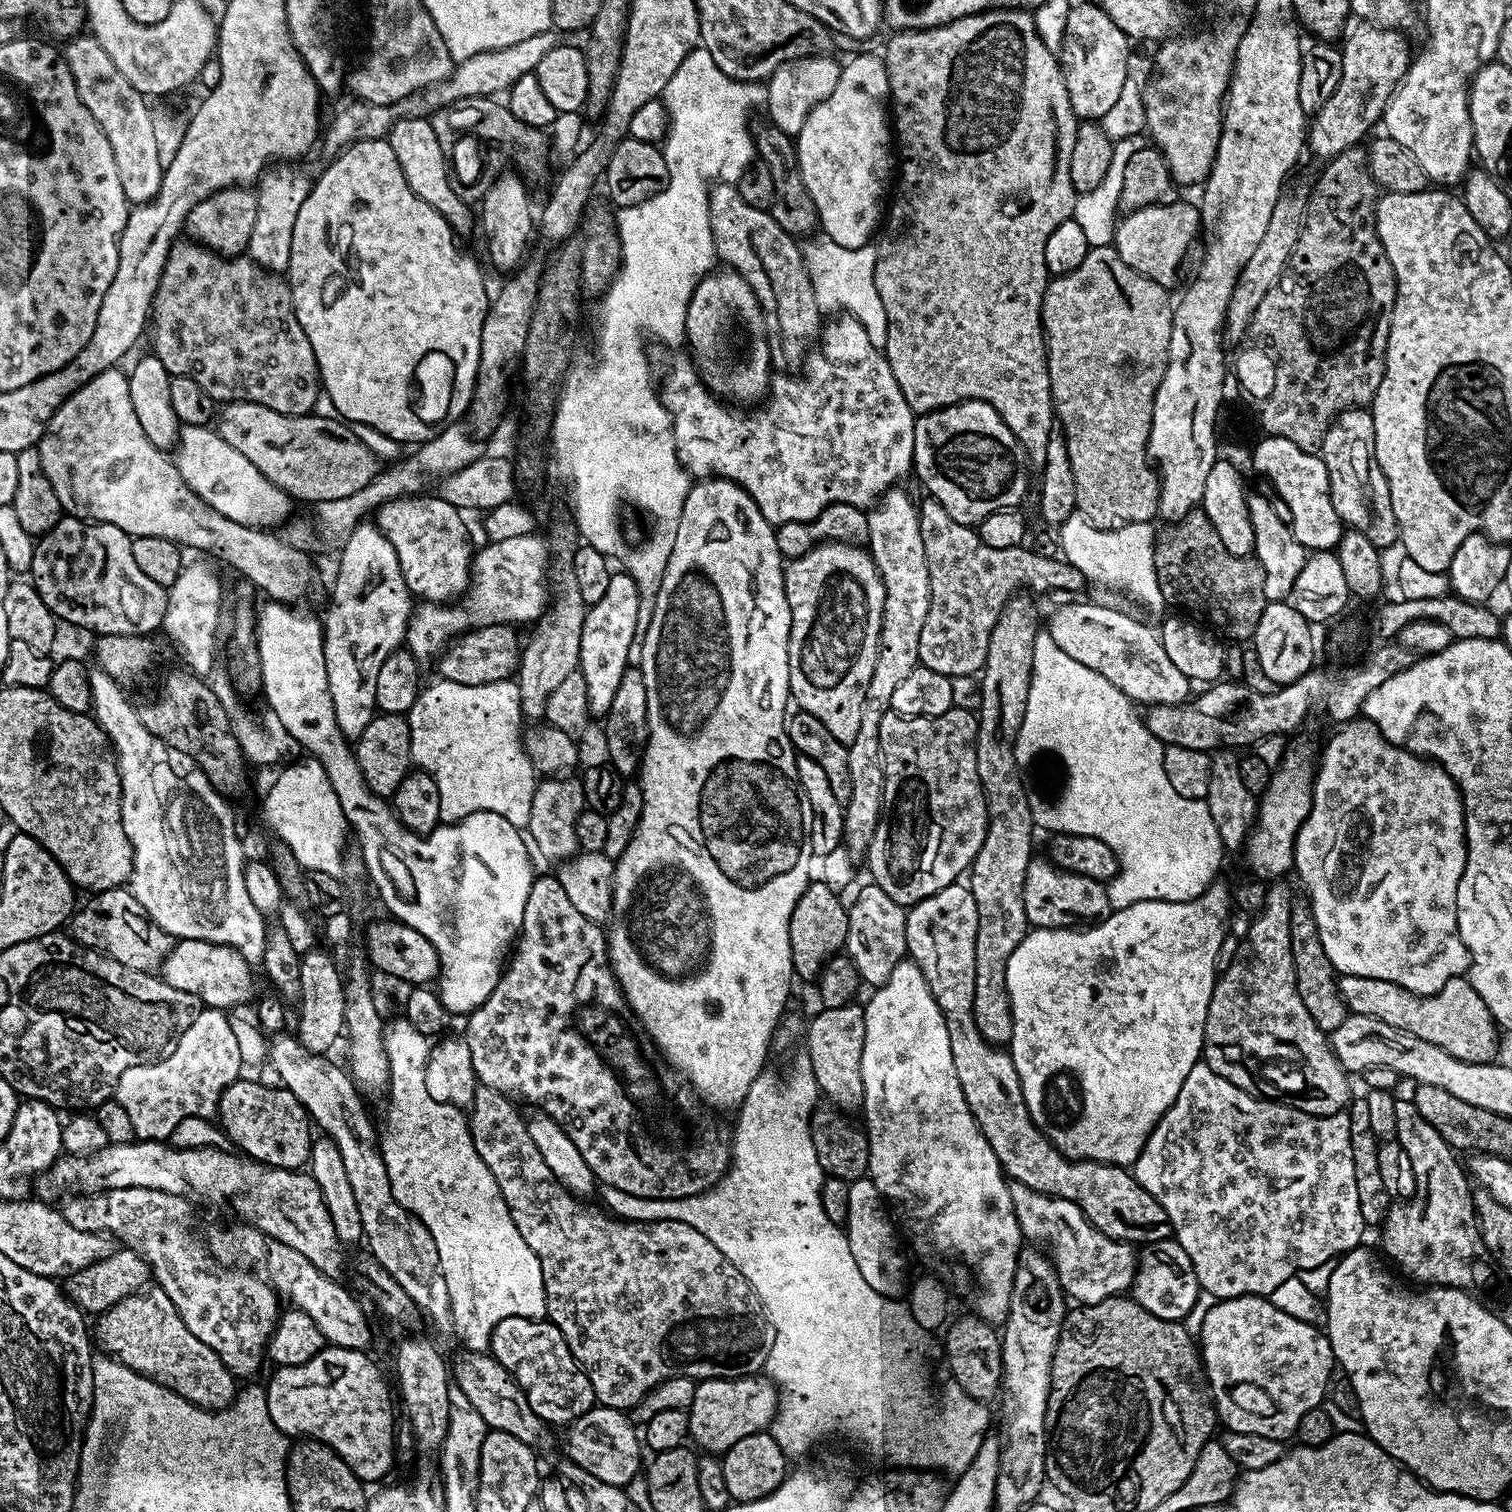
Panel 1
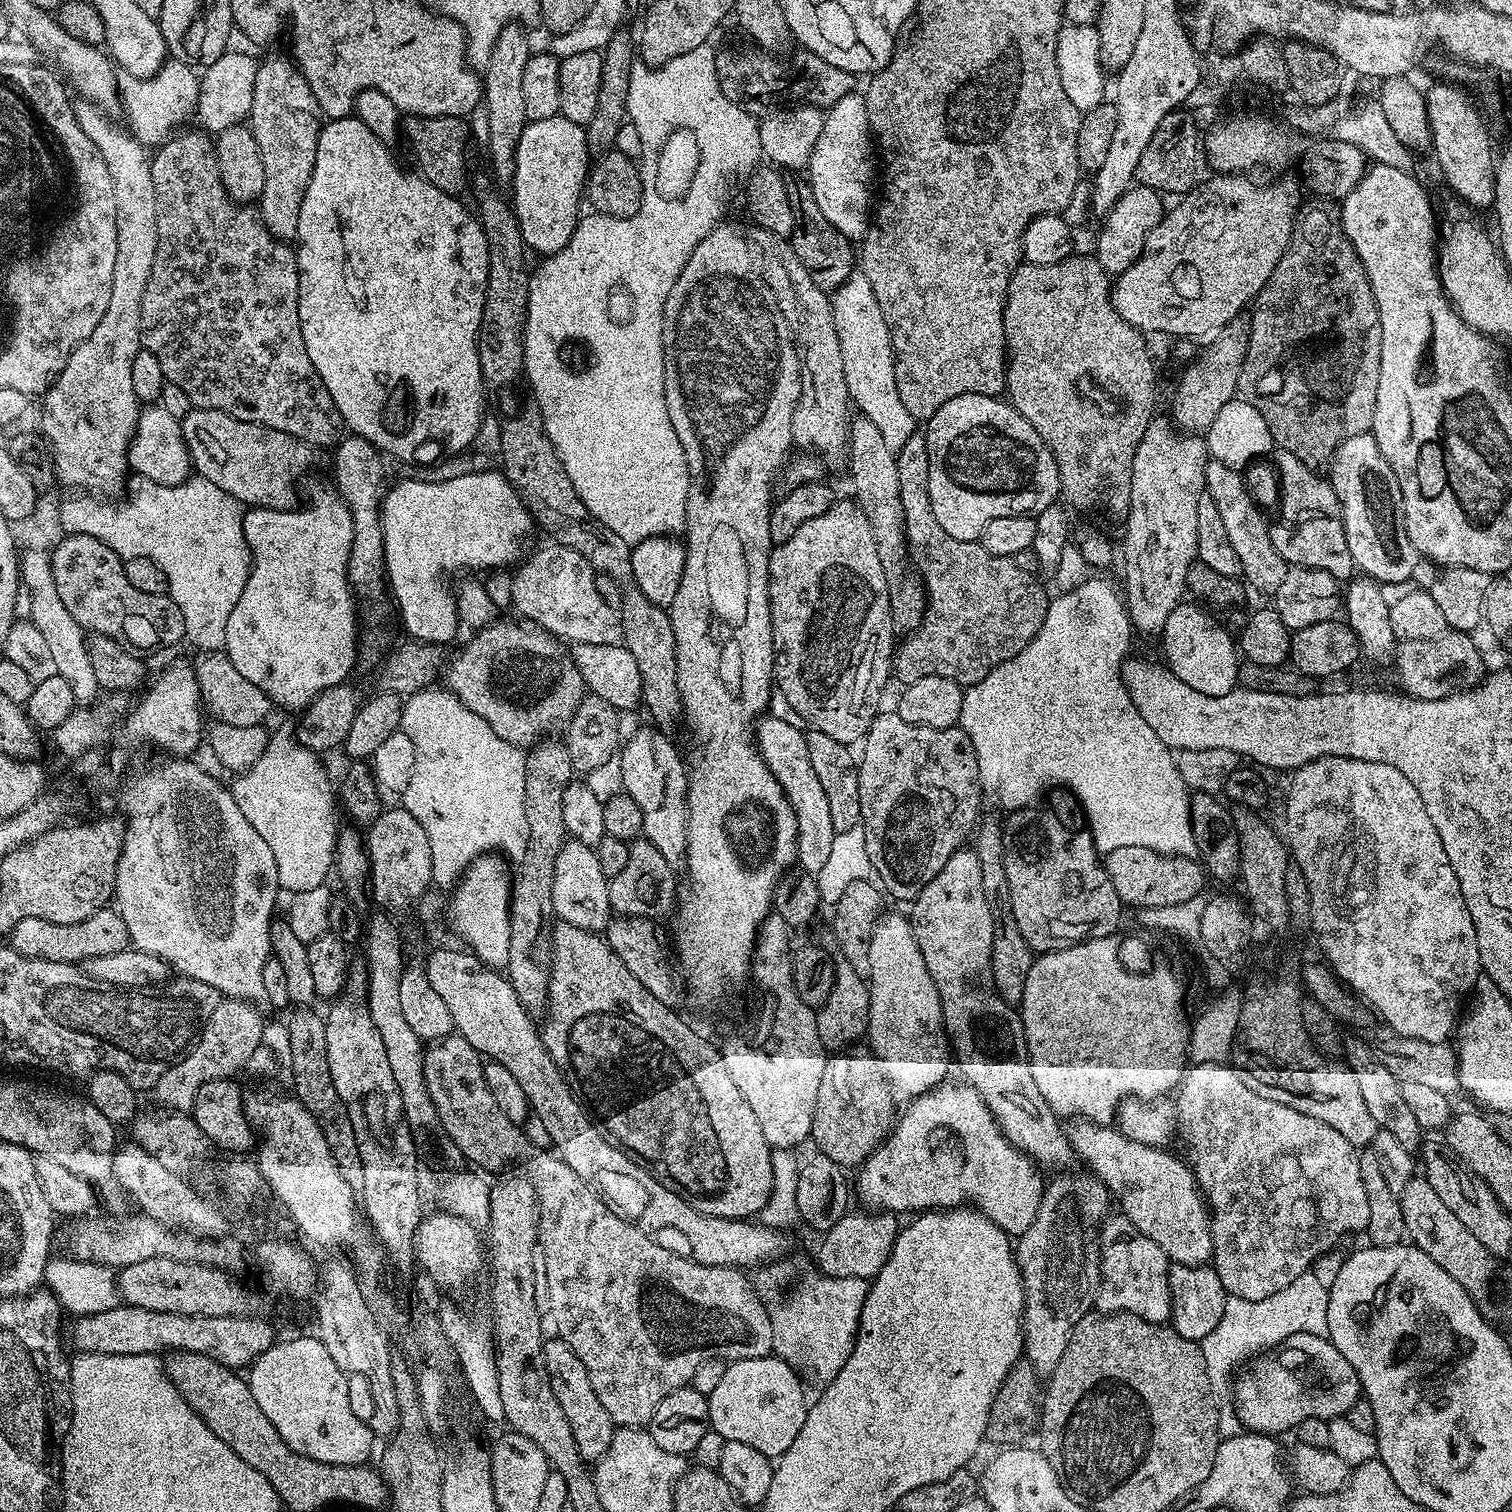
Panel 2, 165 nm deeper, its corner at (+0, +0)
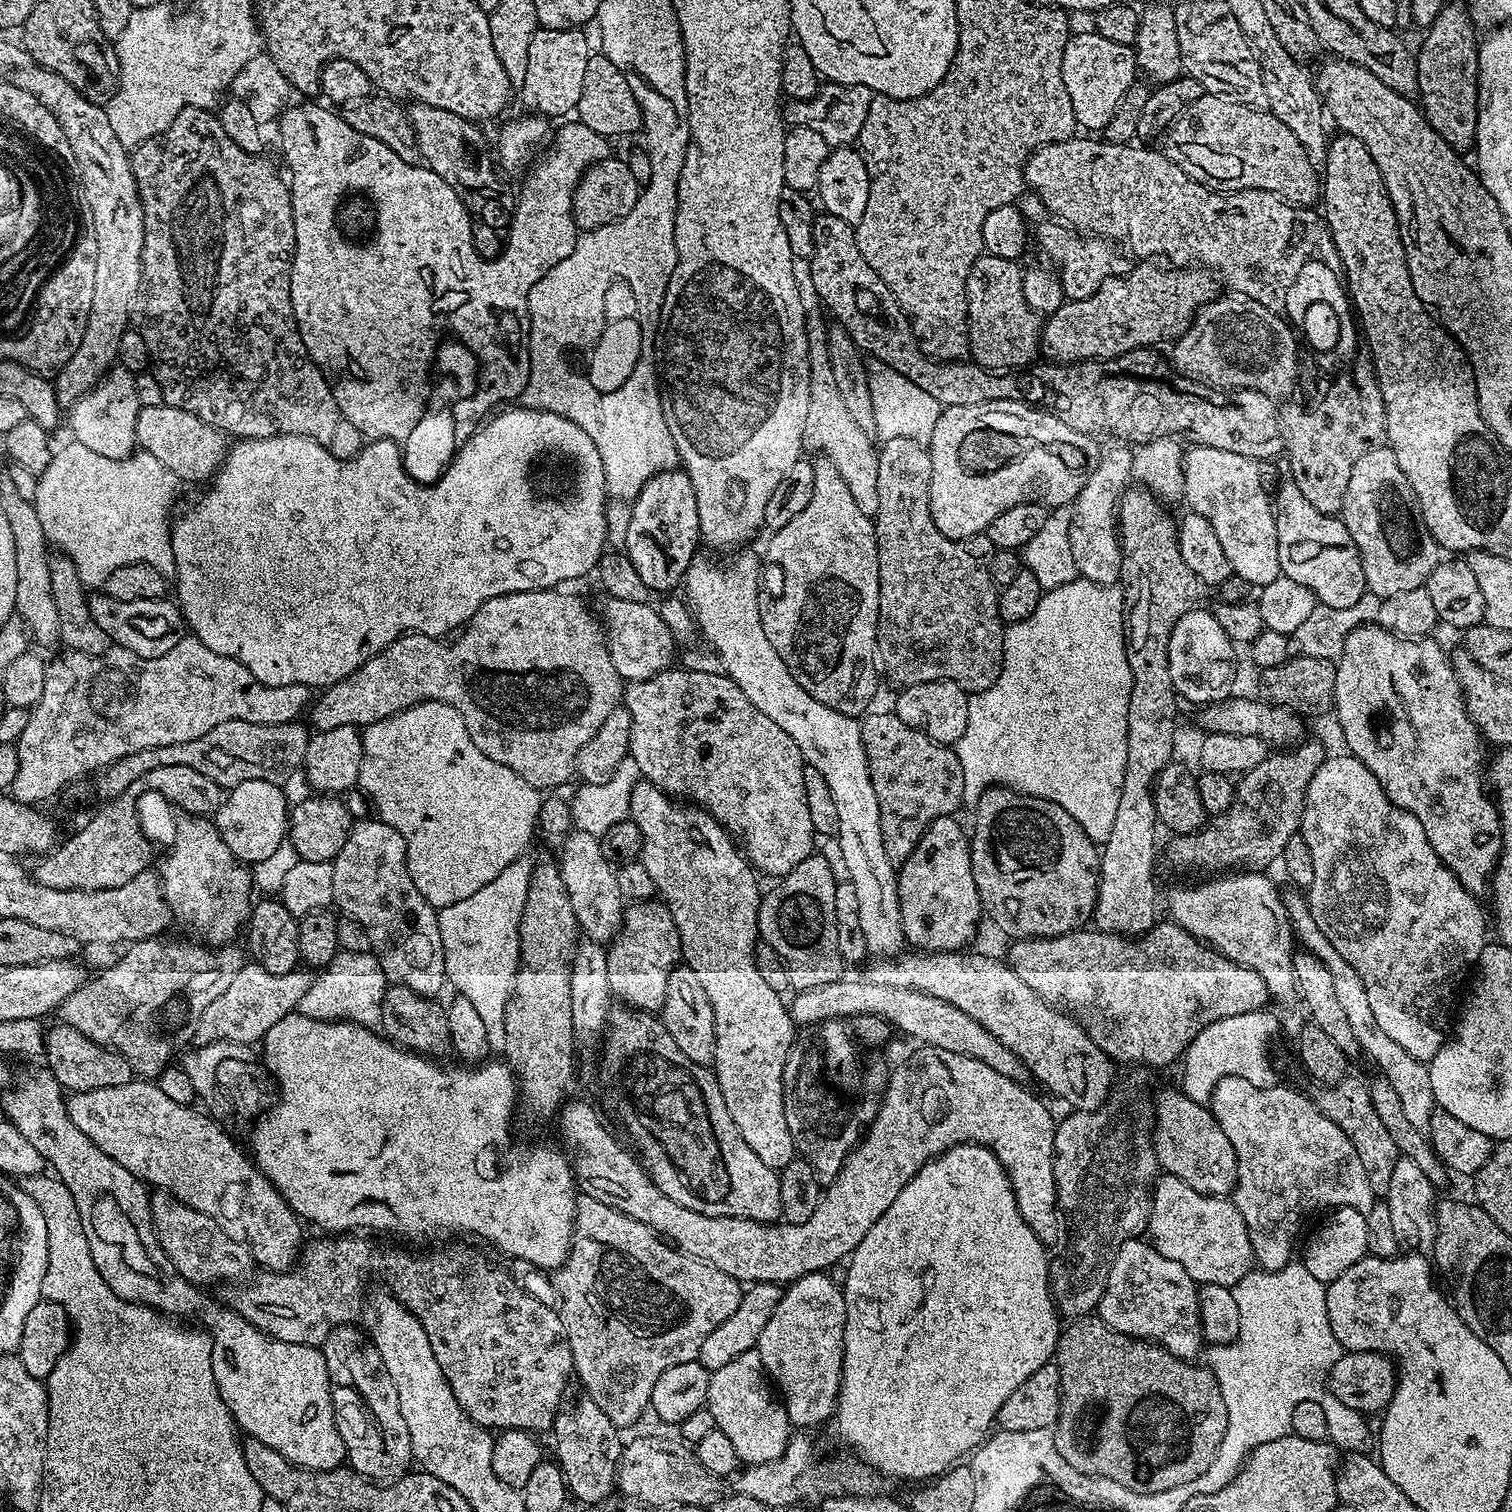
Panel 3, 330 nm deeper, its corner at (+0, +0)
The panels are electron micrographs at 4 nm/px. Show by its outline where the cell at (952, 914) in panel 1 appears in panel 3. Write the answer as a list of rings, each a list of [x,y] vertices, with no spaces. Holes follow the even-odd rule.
[[[955,815],[934,818],[910,858],[906,858],[906,862],[898,868],[896,889],[904,939],[913,949],[921,952],[958,952],[967,949],[968,943],[976,936],[976,923],[979,922],[980,916],[982,920],[980,895],[972,869],[970,836],[966,828],[964,832],[963,826],[956,819]]]

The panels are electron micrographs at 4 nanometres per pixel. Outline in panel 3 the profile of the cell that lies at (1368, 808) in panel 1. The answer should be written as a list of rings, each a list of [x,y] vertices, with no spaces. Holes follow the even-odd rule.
[[[1329,755],[1314,770],[1304,794],[1299,835],[1310,846],[1310,862],[1314,866],[1312,885],[1306,889],[1308,909],[1314,914],[1314,922],[1318,922],[1318,930],[1330,938],[1330,946],[1358,970],[1382,1034],[1398,1042],[1406,1054],[1427,1062],[1444,1045],[1450,1028],[1448,1011],[1456,987],[1464,980],[1464,971],[1475,965],[1484,949],[1481,901],[1466,891],[1434,854],[1422,822],[1393,804],[1378,778],[1357,756],[1343,755]]]

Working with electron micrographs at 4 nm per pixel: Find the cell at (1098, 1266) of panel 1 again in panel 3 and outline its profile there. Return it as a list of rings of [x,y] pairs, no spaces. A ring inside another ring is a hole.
[[[1133,1238],[1118,1250],[1112,1263],[1110,1278],[1106,1282],[1106,1290],[1100,1299],[1098,1315],[1104,1324],[1113,1328],[1115,1332],[1137,1336],[1139,1340],[1151,1340],[1179,1360],[1195,1361],[1196,1355],[1200,1352],[1202,1337],[1198,1285],[1190,1278],[1190,1274],[1186,1274],[1186,1270],[1182,1270],[1182,1266],[1178,1266],[1178,1262],[1158,1254],[1158,1250],[1152,1247],[1147,1239]]]

